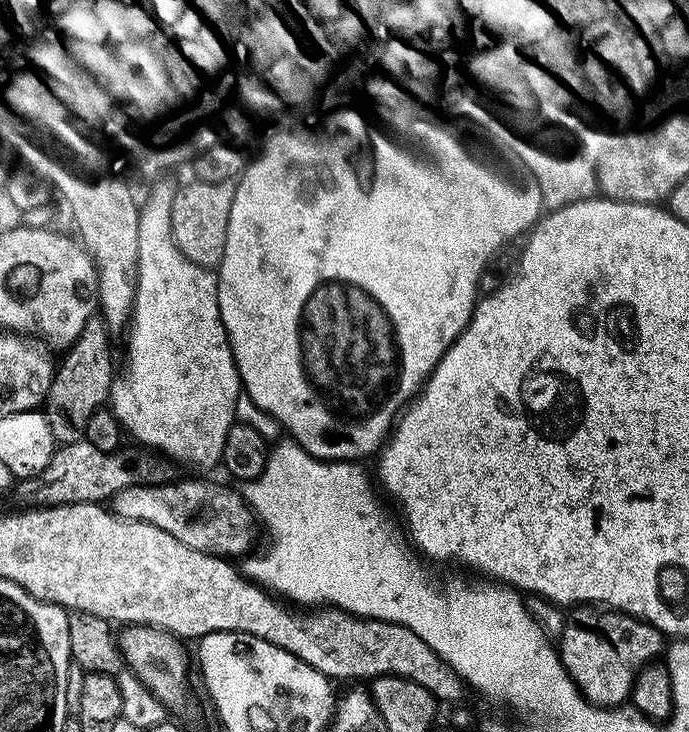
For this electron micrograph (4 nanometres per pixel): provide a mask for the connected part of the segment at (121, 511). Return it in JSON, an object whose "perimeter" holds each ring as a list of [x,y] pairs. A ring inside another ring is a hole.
{"perimeter":[[[176,478],[160,485],[130,486],[111,498],[110,508],[117,516],[127,520],[150,522],[150,526],[158,526],[158,530],[166,530],[166,534],[178,538],[178,542],[190,546],[190,550],[211,556],[234,558],[232,556],[243,557],[251,553],[256,528],[258,532],[256,513],[249,508],[243,495],[212,480]]]}

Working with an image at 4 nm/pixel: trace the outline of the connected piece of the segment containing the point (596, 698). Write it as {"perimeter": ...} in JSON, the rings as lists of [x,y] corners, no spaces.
{"perimeter":[[[576,606],[565,615],[564,629],[558,637],[558,651],[564,669],[570,674],[570,678],[578,686],[578,690],[591,704],[599,708],[621,707],[631,697],[632,687],[636,676],[648,664],[657,659],[656,656],[665,651],[666,637],[654,626],[650,626],[645,620],[639,620],[636,616],[627,616],[625,612],[605,610],[600,606]]]}

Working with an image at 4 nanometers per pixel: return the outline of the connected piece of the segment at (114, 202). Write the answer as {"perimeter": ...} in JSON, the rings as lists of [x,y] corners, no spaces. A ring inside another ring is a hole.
{"perimeter":[[[61,171],[56,178],[55,191],[64,199],[66,207],[72,211],[72,220],[76,223],[78,239],[96,267],[96,281],[98,282],[98,312],[109,329],[127,329],[128,321],[132,319],[132,303],[136,293],[136,263],[138,262],[138,218],[140,204],[138,196],[132,193],[132,188],[124,180],[116,176],[96,176],[87,180],[76,172]]]}

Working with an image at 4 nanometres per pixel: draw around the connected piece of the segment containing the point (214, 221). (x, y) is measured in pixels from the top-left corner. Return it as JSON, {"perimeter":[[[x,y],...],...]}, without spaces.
{"perimeter":[[[193,179],[192,184],[179,185],[174,194],[174,202],[170,206],[170,226],[174,234],[174,242],[178,250],[190,260],[203,268],[215,269],[226,250],[226,226],[230,222],[230,206],[234,206],[234,194],[237,181],[202,182]]]}

